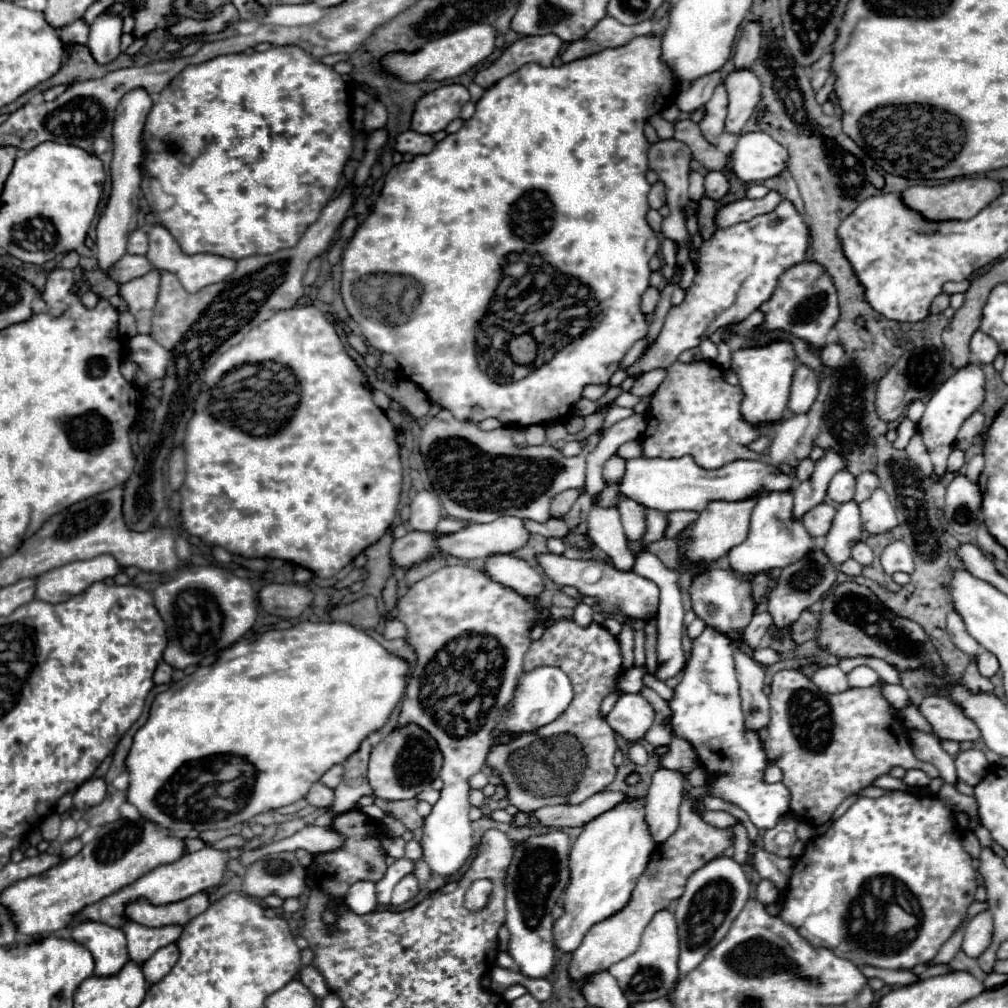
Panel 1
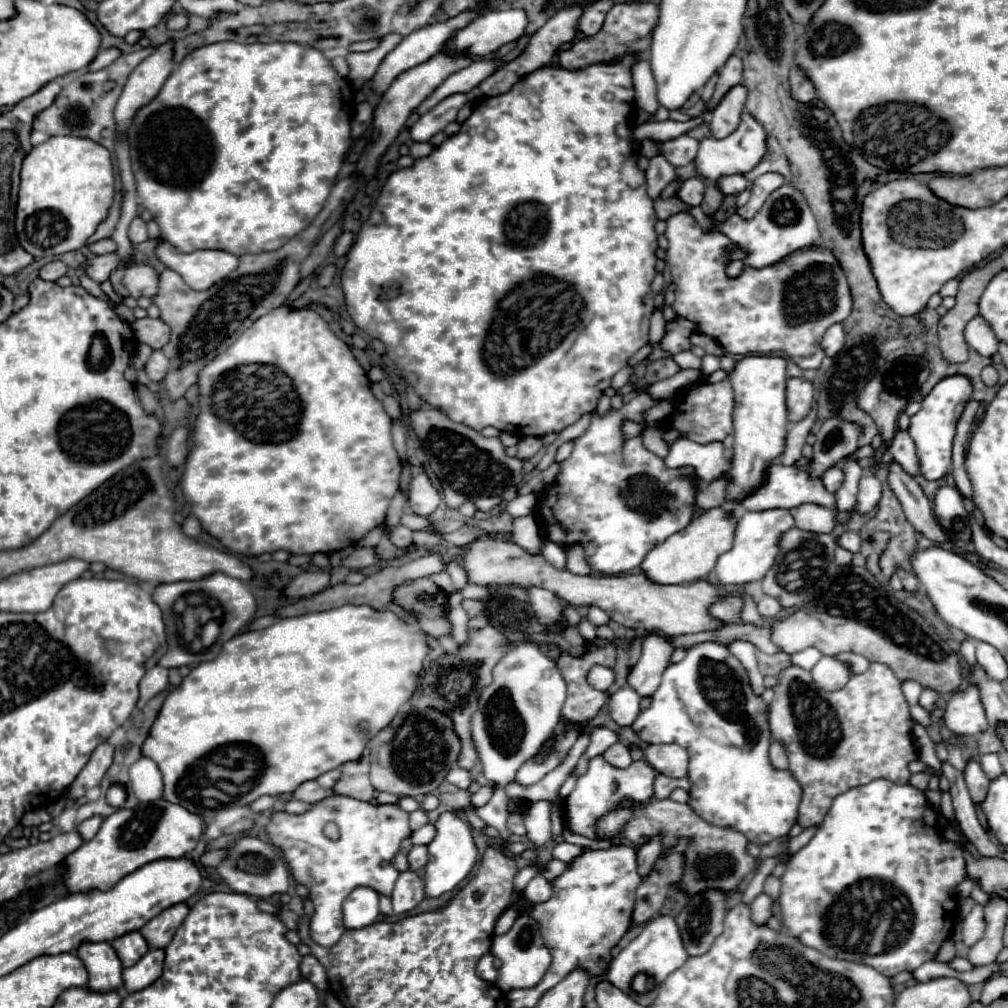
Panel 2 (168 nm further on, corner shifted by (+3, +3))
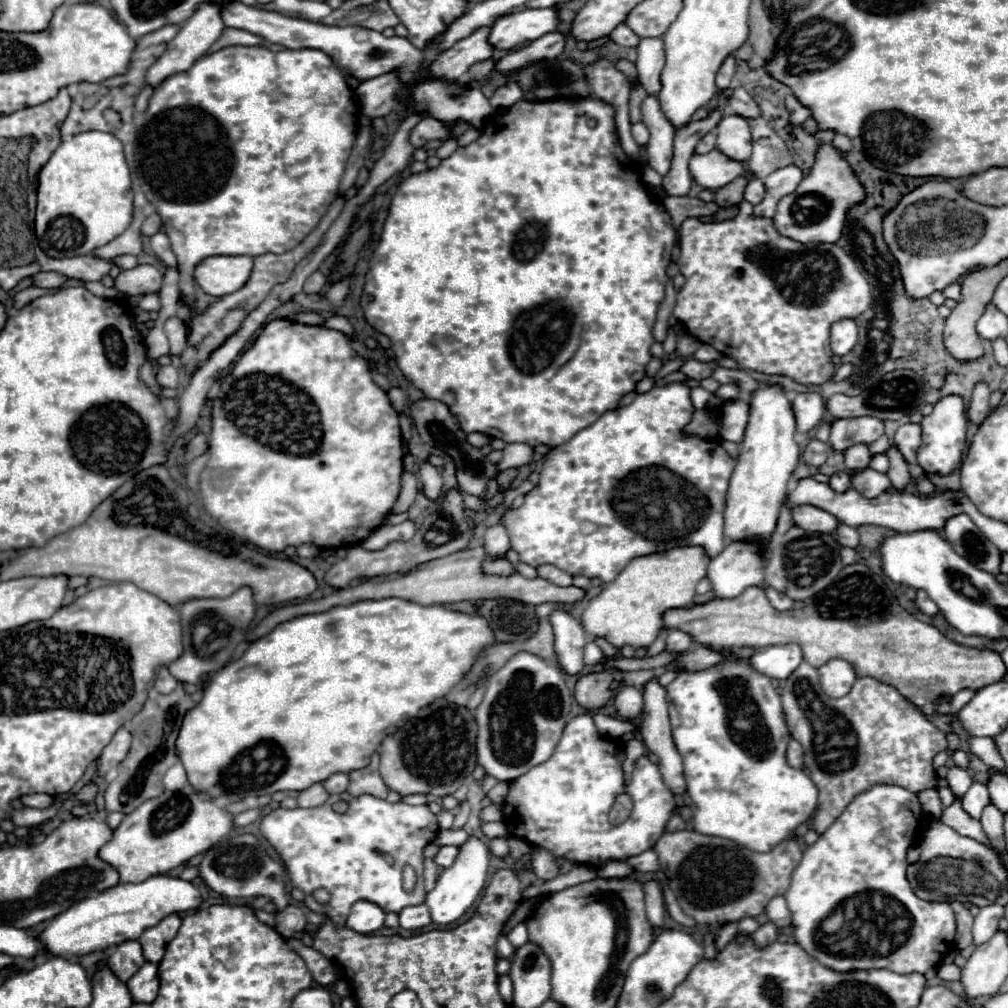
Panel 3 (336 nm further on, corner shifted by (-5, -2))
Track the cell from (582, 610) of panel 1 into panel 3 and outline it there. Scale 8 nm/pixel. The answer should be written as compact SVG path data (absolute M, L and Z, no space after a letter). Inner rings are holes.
M590 642L586 648L584 648L584 662L588 666L598 666L604 662L604 654L602 650L596 646L596 642Z

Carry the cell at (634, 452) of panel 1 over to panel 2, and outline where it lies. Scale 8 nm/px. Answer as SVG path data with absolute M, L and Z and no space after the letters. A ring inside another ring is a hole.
M646 427L644 429L644 433L642 433L642 443L644 443L644 447L648 449L648 451L652 451L652 453L656 453L658 457L664 457L666 453L668 453L668 447L666 447L666 443L662 443L662 431L660 429L656 429L656 427Z

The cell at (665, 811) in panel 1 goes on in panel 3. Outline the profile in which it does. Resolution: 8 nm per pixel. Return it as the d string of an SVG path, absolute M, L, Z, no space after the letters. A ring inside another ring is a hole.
M652 880L646 882L644 894L646 894L646 916L648 916L650 924L656 926L656 928L662 928L666 906L664 906L664 896L662 896L658 882L652 882Z

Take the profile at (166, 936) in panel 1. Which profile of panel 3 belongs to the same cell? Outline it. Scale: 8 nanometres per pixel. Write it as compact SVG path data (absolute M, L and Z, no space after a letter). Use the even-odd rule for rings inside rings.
M128 940L118 944L114 952L110 952L108 956L108 968L118 976L120 982L126 982L130 976L134 976L134 972L144 962L146 960L142 956L142 946L138 940Z

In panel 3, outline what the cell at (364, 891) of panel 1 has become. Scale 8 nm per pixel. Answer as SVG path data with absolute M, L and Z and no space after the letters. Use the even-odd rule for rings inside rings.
M360 900L352 906L346 926L352 928L354 932L360 932L360 934L372 934L384 926L384 916L386 914L382 912L382 908L378 908L372 902Z

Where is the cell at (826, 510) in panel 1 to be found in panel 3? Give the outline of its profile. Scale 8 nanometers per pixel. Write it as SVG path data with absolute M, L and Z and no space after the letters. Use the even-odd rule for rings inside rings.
M810 504L792 508L792 518L796 526L808 532L834 532L838 528L838 520L830 512L810 506Z

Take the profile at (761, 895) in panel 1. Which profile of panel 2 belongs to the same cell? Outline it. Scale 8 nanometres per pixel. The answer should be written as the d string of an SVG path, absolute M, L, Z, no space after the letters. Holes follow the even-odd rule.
M760 893L752 903L750 903L750 913L754 923L766 923L772 915L772 899L766 893Z

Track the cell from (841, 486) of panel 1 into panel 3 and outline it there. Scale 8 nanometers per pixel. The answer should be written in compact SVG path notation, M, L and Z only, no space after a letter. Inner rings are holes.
M836 472L836 474L832 474L828 484L830 484L830 488L832 488L832 490L836 490L836 492L846 492L848 488L852 488L848 472Z

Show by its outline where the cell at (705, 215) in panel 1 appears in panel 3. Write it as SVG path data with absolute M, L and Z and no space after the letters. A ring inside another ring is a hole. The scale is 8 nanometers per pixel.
M750 172L744 176L738 176L734 182L720 188L716 192L716 204L718 206L738 206L744 200L744 188L748 184L748 176L750 176Z

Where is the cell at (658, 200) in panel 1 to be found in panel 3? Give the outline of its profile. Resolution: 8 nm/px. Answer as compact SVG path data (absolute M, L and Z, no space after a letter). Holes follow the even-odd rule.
M648 94L642 100L642 122L650 130L650 142L646 146L648 154L648 166L654 168L660 176L664 176L670 170L670 156L672 156L672 140L674 140L674 126L666 120L666 116L660 110L658 98Z

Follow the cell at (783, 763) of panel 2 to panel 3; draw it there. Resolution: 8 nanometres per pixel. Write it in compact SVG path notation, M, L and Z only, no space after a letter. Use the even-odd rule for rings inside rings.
M792 738L792 740L790 740L790 744L788 744L788 750L786 750L788 764L790 764L790 766L794 766L794 768L802 768L802 756L804 756L804 752L802 752L800 742Z

